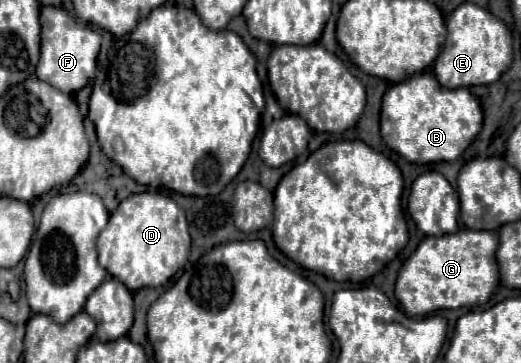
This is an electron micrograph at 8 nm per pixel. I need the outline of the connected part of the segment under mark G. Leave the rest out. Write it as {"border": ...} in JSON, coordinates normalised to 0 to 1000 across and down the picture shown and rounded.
{"border":[[[881,634],[843,656],[820,650],[766,744],[758,782],[762,826],[785,871],[816,871],[850,848],[935,837],[958,777],[958,744],[950,738],[954,672],[954,645],[939,634]]]}

